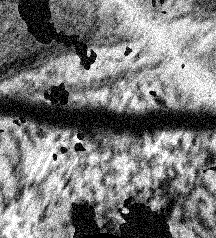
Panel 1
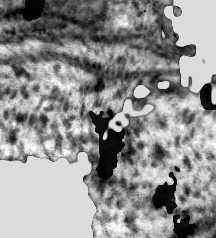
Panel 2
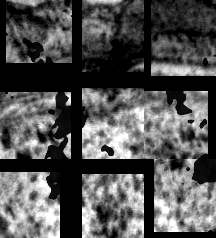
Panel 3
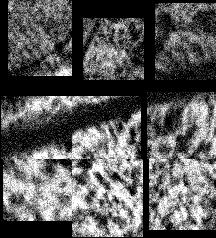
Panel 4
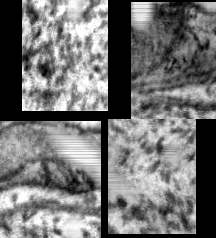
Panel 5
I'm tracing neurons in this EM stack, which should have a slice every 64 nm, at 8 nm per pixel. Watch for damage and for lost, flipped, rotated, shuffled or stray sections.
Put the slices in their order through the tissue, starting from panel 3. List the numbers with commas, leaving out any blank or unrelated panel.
3, 5, 2, 4, 1

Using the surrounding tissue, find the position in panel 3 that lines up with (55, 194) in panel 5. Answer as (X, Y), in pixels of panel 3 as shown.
(188, 62)

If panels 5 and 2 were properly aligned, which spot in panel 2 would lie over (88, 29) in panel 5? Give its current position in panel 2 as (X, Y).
(21, 132)

